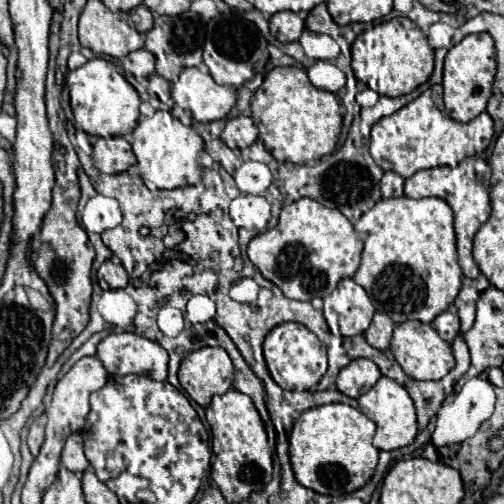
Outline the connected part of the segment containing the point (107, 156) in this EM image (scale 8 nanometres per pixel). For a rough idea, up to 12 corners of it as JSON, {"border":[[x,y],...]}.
{"border":[[123,136],[97,138],[93,164],[105,174],[129,170],[137,158]]}

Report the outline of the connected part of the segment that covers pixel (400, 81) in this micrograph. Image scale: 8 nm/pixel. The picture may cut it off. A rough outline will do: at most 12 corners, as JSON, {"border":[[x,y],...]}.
{"border":[[409,18],[353,42],[355,78],[395,98],[433,74],[433,48]]}

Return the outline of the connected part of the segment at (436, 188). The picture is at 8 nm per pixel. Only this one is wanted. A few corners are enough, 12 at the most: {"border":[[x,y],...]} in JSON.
{"border":[[483,158],[419,170],[407,198],[443,198],[455,214],[459,266],[481,274],[473,238],[489,220],[491,168]]}

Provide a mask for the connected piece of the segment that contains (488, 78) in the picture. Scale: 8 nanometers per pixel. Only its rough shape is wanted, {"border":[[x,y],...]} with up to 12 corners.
{"border":[[487,32],[445,56],[445,112],[469,122],[485,112],[495,78]]}

